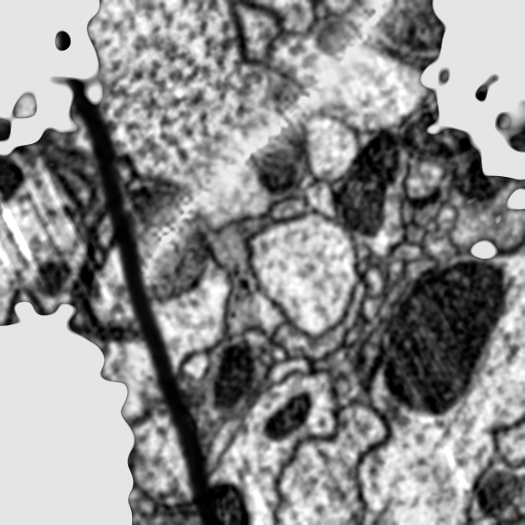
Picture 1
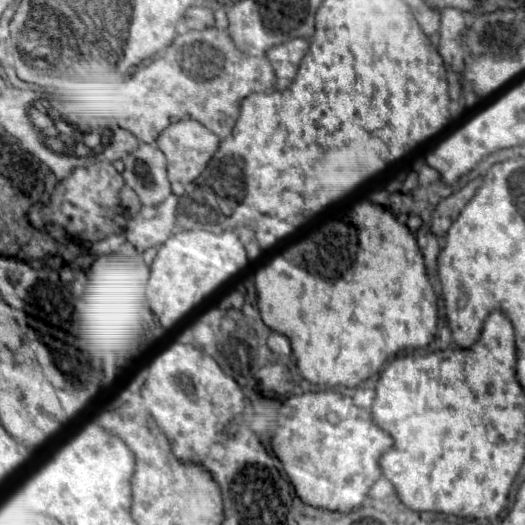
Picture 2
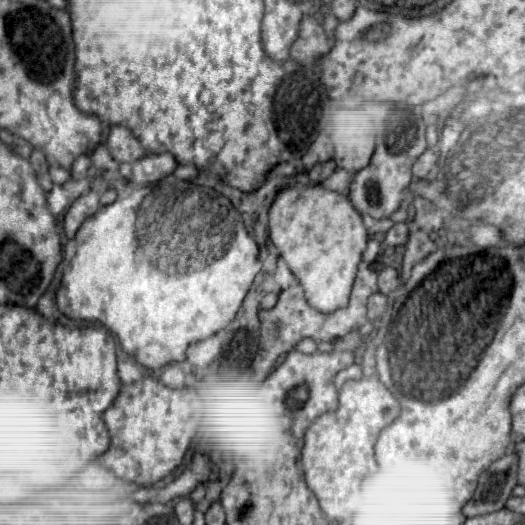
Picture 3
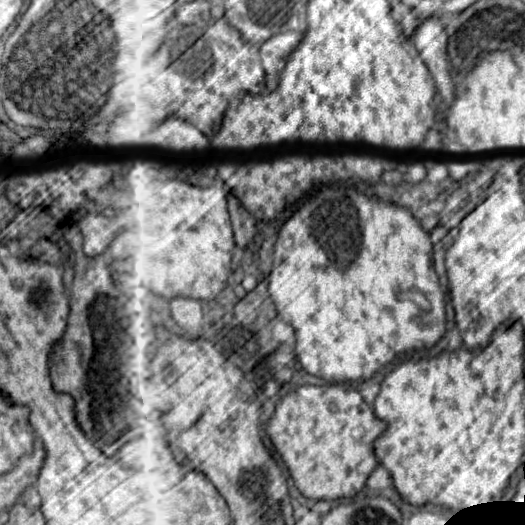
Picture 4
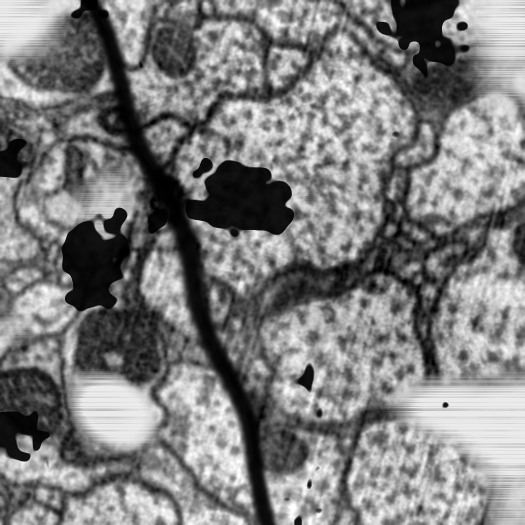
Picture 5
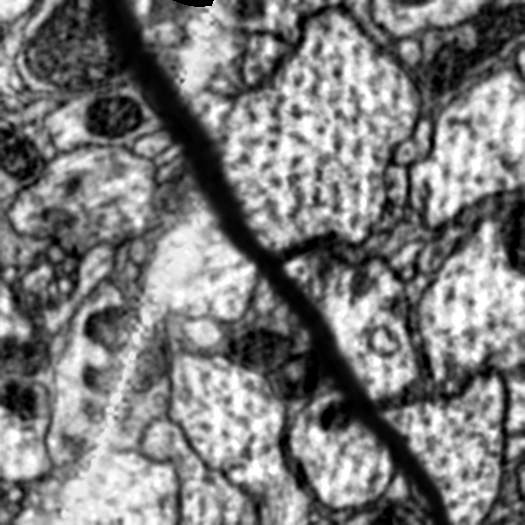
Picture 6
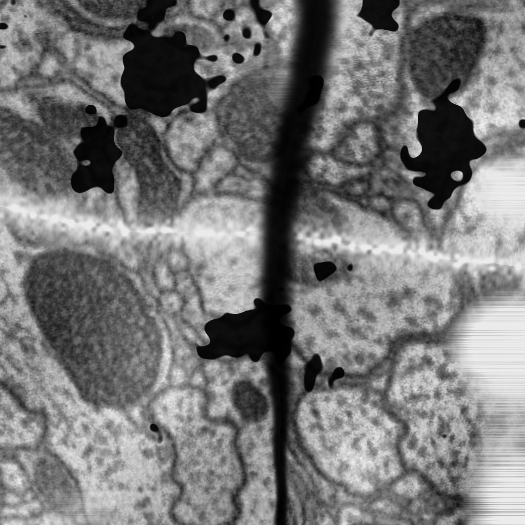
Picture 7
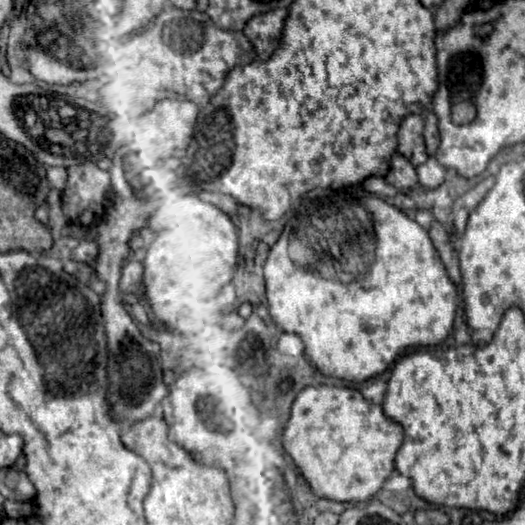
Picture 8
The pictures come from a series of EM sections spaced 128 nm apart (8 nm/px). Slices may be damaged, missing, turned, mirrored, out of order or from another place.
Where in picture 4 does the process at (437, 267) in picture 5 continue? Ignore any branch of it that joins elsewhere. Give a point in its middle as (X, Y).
(465, 198)

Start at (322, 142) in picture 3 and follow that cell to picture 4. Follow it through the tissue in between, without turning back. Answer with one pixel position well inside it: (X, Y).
(97, 231)

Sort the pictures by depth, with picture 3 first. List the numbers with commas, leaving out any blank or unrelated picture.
3, 7, 1, 8, 2, 4, 6, 5

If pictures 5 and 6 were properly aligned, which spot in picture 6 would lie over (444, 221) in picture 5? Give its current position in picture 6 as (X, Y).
(435, 222)

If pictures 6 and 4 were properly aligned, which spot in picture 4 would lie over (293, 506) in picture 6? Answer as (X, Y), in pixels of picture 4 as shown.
(267, 507)

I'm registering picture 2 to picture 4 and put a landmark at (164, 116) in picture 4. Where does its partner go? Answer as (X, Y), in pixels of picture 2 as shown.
(177, 115)

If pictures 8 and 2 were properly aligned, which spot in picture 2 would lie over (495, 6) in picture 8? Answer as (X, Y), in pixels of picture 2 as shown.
(508, 28)

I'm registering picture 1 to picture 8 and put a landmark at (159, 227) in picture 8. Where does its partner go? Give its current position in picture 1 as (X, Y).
(350, 230)

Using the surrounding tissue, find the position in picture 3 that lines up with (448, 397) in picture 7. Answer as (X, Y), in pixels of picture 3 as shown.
(69, 396)

